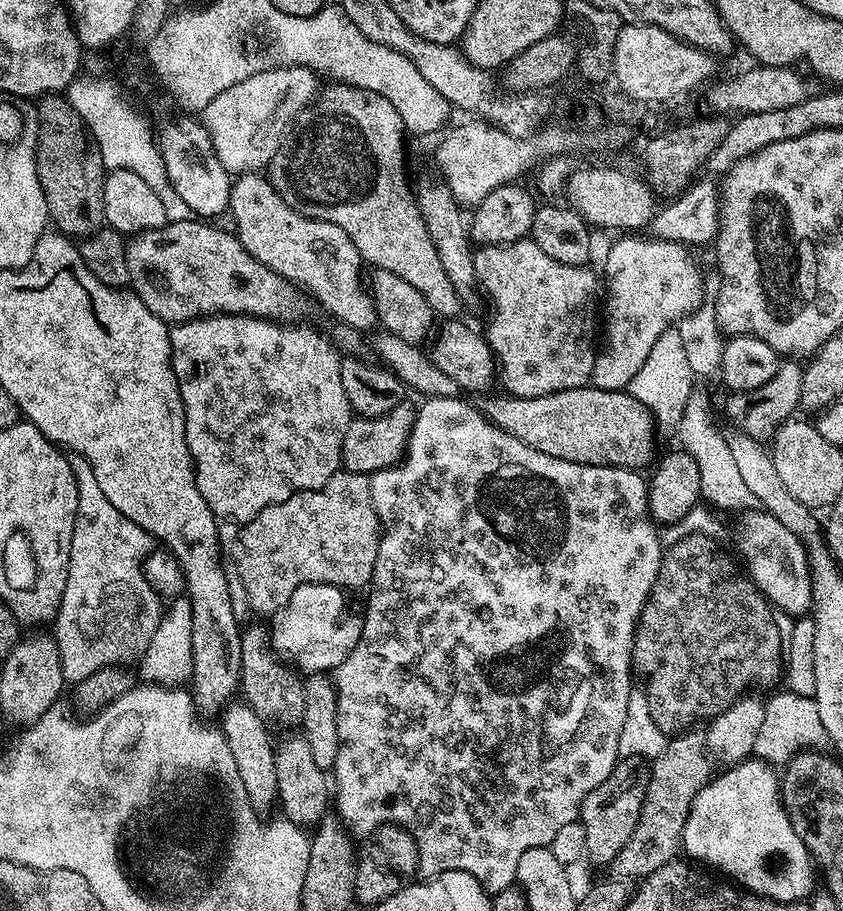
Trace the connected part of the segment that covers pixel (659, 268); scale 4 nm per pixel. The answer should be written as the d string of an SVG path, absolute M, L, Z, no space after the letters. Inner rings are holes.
M624 234L621 237L621 240L613 242L612 249L604 260L602 280L606 285L606 292L609 292L608 325L605 328L603 325L602 328L602 343L594 358L594 370L590 381L591 387L611 392L622 392L627 389L634 374L638 374L638 366L646 362L650 346L658 342L664 331L699 307L705 289L705 277L700 274L695 258L688 253L691 251L684 244L657 240L644 234Z

